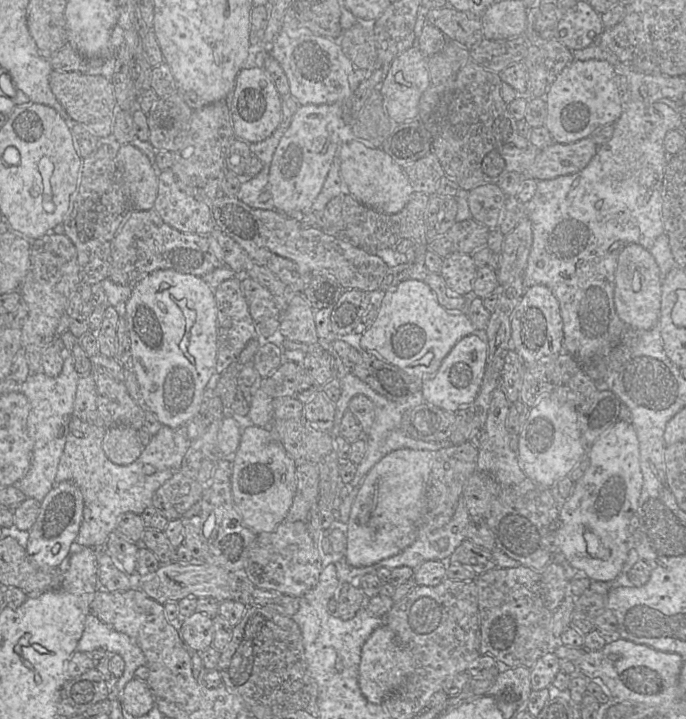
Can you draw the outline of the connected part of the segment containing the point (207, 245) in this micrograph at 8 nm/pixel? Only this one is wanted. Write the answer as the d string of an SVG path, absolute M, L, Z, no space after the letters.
M155 209L133 210L116 235L110 258L108 278L115 284L135 286L158 270L174 270L203 278L222 264L222 251L211 235L180 232L166 224Z

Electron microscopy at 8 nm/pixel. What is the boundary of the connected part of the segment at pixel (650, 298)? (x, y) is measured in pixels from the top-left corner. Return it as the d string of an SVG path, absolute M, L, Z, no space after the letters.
M639 244L627 245L619 254L615 272L614 304L617 315L629 328L649 330L659 322L661 299L661 272L654 257Z

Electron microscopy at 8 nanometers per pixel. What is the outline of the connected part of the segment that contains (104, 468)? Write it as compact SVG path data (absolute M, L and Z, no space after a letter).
M92 373L80 376L55 485L74 482L81 491L84 502L83 519L76 547L90 547L97 551L104 550L109 535L115 530L122 515L127 512L141 515L152 505L155 492L178 472L191 444L186 426L171 428L162 425L143 448L138 459L129 465L118 465L110 461L104 452L105 431L97 408L94 376Z

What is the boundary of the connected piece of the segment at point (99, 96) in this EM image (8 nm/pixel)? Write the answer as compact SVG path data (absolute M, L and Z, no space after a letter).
M52 70L49 85L57 101L73 120L84 124L99 139L111 135L117 105L111 77L88 72Z

